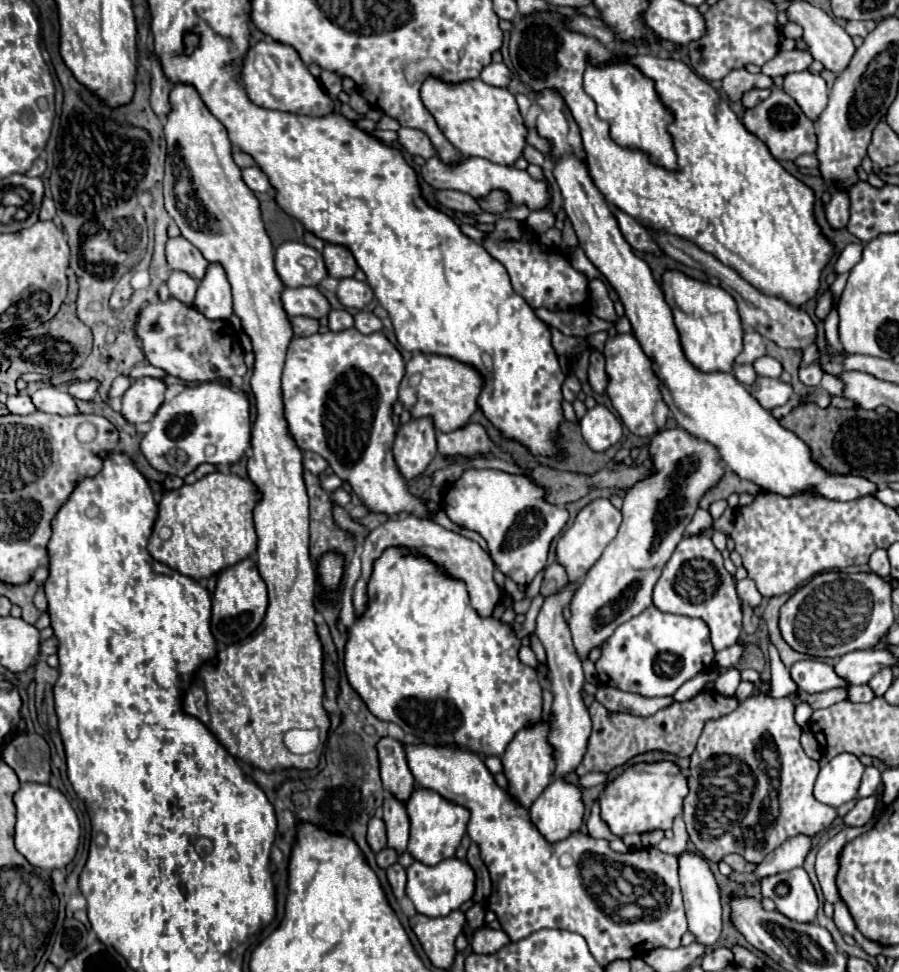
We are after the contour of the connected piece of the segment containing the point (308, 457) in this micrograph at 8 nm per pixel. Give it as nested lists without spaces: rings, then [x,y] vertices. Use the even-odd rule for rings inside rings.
[[[304,452],[304,470],[310,470],[312,474],[322,474],[328,466],[328,462],[320,456],[320,454],[314,454],[314,452]]]

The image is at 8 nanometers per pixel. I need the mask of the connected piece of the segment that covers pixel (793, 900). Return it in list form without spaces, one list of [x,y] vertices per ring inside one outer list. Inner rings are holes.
[[[794,868],[790,872],[778,874],[778,876],[770,876],[766,880],[762,880],[762,896],[770,898],[776,904],[776,910],[780,914],[784,914],[786,918],[800,922],[800,924],[808,924],[808,922],[816,922],[816,912],[818,912],[818,896],[816,890],[806,874],[804,868]],[[776,884],[788,884],[790,892],[786,896],[778,896],[776,894]]]

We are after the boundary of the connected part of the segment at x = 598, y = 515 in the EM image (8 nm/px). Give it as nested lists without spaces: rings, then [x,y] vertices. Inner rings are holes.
[[[598,498],[578,512],[574,524],[562,532],[562,536],[558,538],[558,544],[556,544],[556,562],[564,566],[570,580],[580,580],[594,566],[594,562],[604,552],[604,548],[616,536],[620,522],[622,522],[620,510],[616,510],[610,504],[610,500],[606,500],[606,498]]]

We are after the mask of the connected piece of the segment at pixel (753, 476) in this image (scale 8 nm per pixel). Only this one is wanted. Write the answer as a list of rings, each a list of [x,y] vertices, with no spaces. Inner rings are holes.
[[[548,88],[536,92],[534,102],[540,108],[536,118],[536,132],[550,142],[554,178],[560,186],[564,210],[574,226],[580,248],[618,292],[634,336],[638,338],[646,356],[652,360],[652,370],[660,380],[662,398],[674,414],[678,426],[694,438],[710,442],[732,472],[736,472],[740,478],[752,480],[766,492],[792,496],[796,492],[810,490],[830,500],[856,500],[862,496],[874,496],[878,486],[870,480],[862,476],[834,476],[822,470],[810,458],[810,448],[794,432],[782,428],[778,420],[768,410],[764,410],[750,396],[746,386],[742,386],[732,374],[704,374],[686,360],[678,330],[674,326],[672,310],[664,300],[662,288],[654,282],[648,264],[638,258],[630,244],[624,240],[610,204],[604,200],[604,194],[590,178],[580,130],[562,96]]]

